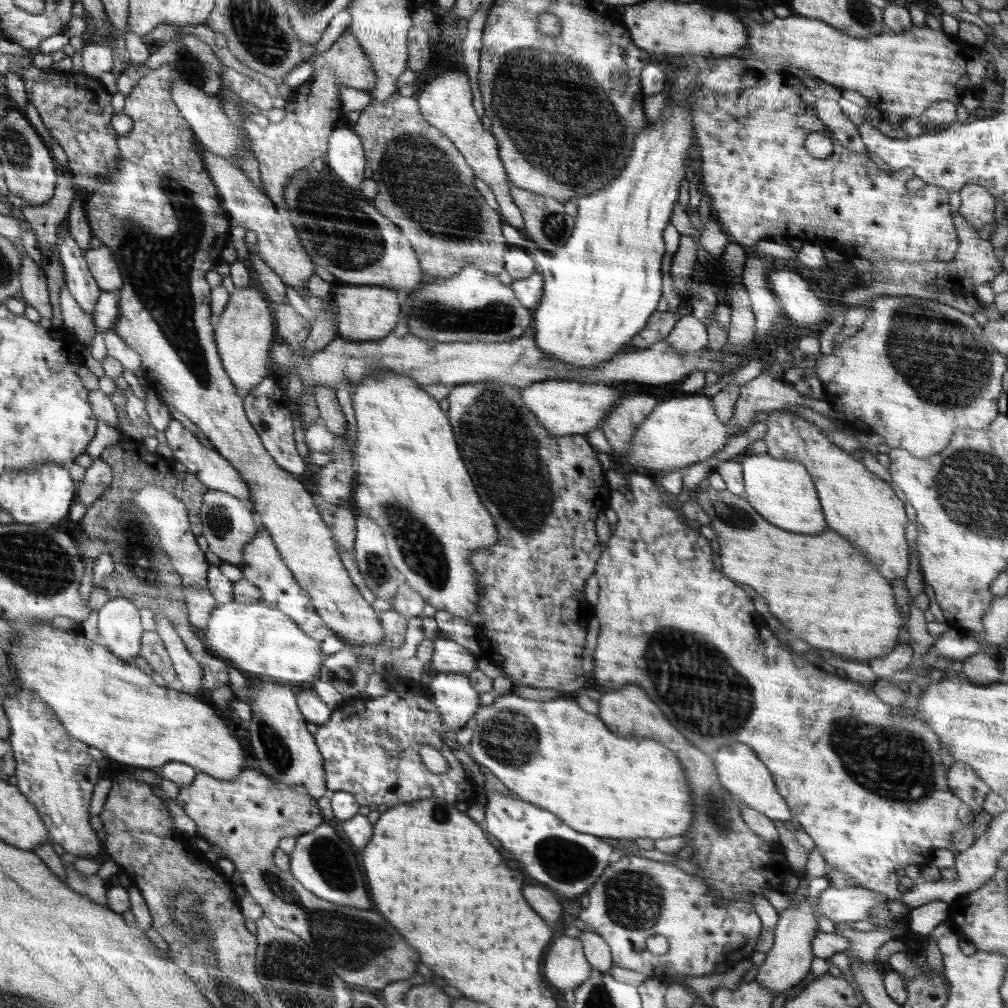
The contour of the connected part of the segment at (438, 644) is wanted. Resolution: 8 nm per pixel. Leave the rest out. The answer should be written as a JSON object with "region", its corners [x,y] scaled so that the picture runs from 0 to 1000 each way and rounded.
{"region":[[[434,632],[430,636],[429,662],[438,667],[468,667],[472,663],[470,651],[449,635]]]}

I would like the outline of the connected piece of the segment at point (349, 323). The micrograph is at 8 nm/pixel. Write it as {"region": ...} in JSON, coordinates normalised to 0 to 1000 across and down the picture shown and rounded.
{"region":[[[332,283],[330,299],[334,308],[334,331],[349,339],[376,338],[390,329],[399,312],[393,288],[373,283]]]}

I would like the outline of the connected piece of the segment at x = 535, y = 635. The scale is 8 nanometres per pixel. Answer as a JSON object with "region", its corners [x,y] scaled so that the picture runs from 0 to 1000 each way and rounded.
{"region":[[[472,379],[472,381],[457,381],[446,384],[447,388],[441,398],[441,406],[445,419],[450,430],[450,437],[456,446],[456,452],[464,464],[464,470],[470,479],[472,488],[482,502],[482,506],[488,510],[494,538],[480,545],[469,546],[467,559],[474,574],[474,609],[478,611],[478,616],[470,621],[472,633],[476,637],[476,654],[484,655],[486,659],[498,663],[502,669],[506,669],[514,679],[532,683],[552,683],[558,687],[569,687],[575,685],[582,676],[577,665],[577,649],[579,649],[579,639],[581,639],[581,623],[587,613],[587,601],[581,597],[579,583],[581,576],[589,569],[591,556],[595,554],[597,542],[594,540],[590,524],[592,512],[604,504],[606,486],[601,478],[600,468],[593,457],[593,447],[582,438],[580,432],[560,432],[554,433],[544,429],[534,416],[528,411],[518,397],[517,387],[514,384],[504,383],[498,379]]]}

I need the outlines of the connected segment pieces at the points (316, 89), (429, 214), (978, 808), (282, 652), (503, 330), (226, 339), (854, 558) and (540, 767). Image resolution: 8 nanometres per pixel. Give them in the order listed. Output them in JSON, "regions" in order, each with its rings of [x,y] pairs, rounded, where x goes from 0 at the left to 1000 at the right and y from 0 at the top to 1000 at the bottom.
{"regions":[[[[345,27],[325,50],[313,54],[307,61],[312,64],[310,77],[290,88],[290,94],[282,106],[284,116],[279,121],[268,121],[265,127],[258,127],[247,118],[242,122],[242,128],[250,141],[250,153],[257,161],[258,178],[263,190],[279,207],[283,202],[282,188],[288,176],[299,168],[306,167],[312,157],[322,157],[329,129],[341,112],[337,88],[347,86],[367,91],[374,80],[367,59],[364,59],[364,54],[361,54]]],[[[395,91],[381,101],[369,98],[367,104],[357,112],[355,121],[349,129],[358,138],[363,154],[362,166],[369,169],[369,179],[375,182],[375,194],[371,196],[371,204],[397,228],[407,232],[407,228],[415,224],[442,238],[448,236],[501,242],[496,227],[500,218],[495,209],[484,204],[477,190],[471,186],[472,176],[459,153],[437,129],[428,125],[419,116],[413,98],[400,96]]],[[[944,758],[940,766],[940,780],[946,784],[946,790],[965,804],[965,812],[968,812],[975,804],[975,796],[978,789],[983,785],[968,765],[956,758]]],[[[235,595],[216,598],[210,604],[210,609],[204,617],[204,625],[198,626],[199,636],[202,638],[204,646],[225,660],[230,660],[237,666],[251,667],[260,671],[270,671],[281,679],[291,679],[293,677],[312,677],[313,669],[319,665],[321,661],[321,650],[319,641],[311,633],[302,629],[300,625],[278,605],[262,600],[262,597],[250,598],[248,600],[237,599]]],[[[463,262],[462,264],[459,264],[456,268],[451,269],[446,276],[432,275],[432,277],[428,280],[420,280],[416,286],[405,291],[405,293],[406,295],[403,302],[405,306],[402,306],[401,311],[404,312],[406,331],[413,332],[415,335],[420,335],[423,337],[437,339],[506,339],[507,337],[518,333],[527,325],[529,321],[529,313],[526,311],[526,307],[521,307],[516,302],[516,299],[512,296],[507,283],[500,283],[495,279],[493,273],[484,272],[482,269],[476,268],[470,262]]],[[[252,285],[233,286],[223,307],[212,315],[213,340],[222,367],[238,390],[252,387],[269,369],[267,347],[273,322],[269,301]]],[[[691,481],[688,495],[705,514],[703,520],[710,528],[710,536],[716,552],[716,569],[728,577],[746,581],[760,597],[764,607],[774,615],[776,621],[784,625],[786,631],[796,633],[806,641],[825,645],[827,649],[851,655],[875,653],[889,641],[893,627],[893,609],[887,601],[885,581],[859,558],[855,548],[851,548],[841,536],[829,528],[815,530],[784,530],[766,522],[752,510],[738,492],[726,490],[723,486],[700,484]]],[[[510,687],[498,690],[491,689],[490,697],[476,701],[471,706],[469,713],[472,715],[469,729],[462,741],[466,752],[485,768],[490,769],[496,776],[499,776],[516,794],[551,808],[554,812],[558,812],[565,821],[579,827],[588,827],[592,830],[603,829],[603,831],[623,832],[626,834],[631,831],[647,831],[651,833],[653,831],[675,829],[675,827],[679,827],[685,821],[688,798],[685,796],[686,788],[680,764],[676,756],[673,756],[673,752],[669,750],[669,747],[652,734],[647,732],[615,732],[615,730],[607,728],[593,710],[587,710],[587,708],[579,706],[573,700],[571,694],[563,694],[563,692],[551,692],[538,696],[515,691]]]]}

